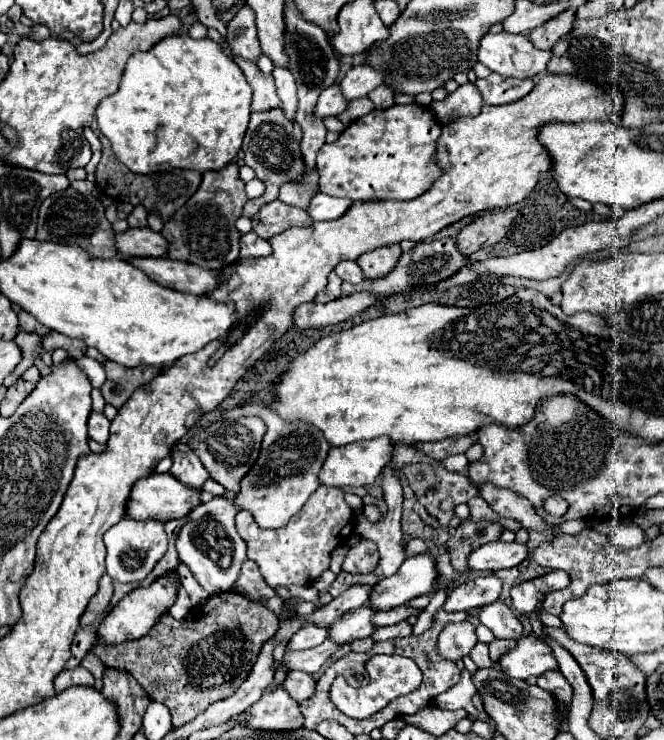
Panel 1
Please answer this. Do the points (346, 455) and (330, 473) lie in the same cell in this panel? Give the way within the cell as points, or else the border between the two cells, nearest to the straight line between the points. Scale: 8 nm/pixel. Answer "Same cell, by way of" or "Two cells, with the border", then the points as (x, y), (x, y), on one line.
Same cell, by way of (356, 460), (329, 480)

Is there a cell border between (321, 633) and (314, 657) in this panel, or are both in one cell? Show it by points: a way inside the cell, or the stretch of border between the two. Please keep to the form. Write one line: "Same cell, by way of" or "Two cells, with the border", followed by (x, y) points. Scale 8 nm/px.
Two cells, with the border (287, 651), (305, 651), (309, 648), (314, 648), (315, 646), (322, 644), (328, 637)

